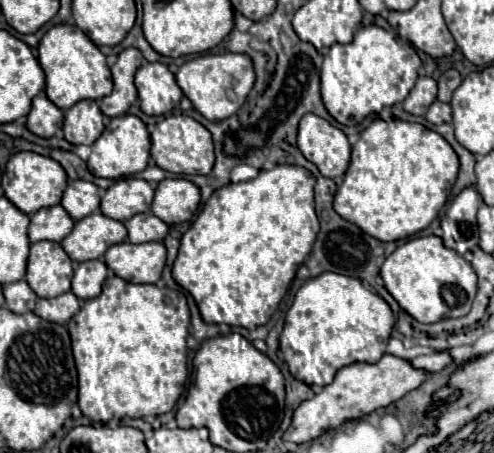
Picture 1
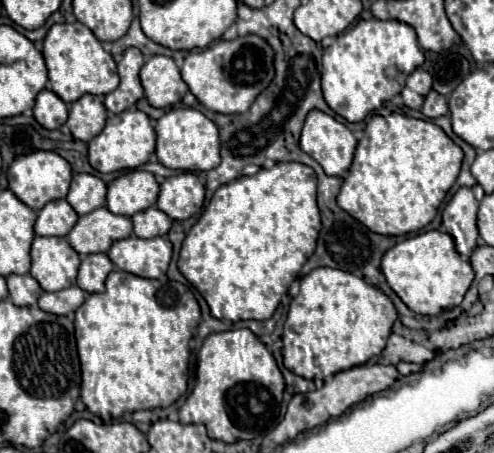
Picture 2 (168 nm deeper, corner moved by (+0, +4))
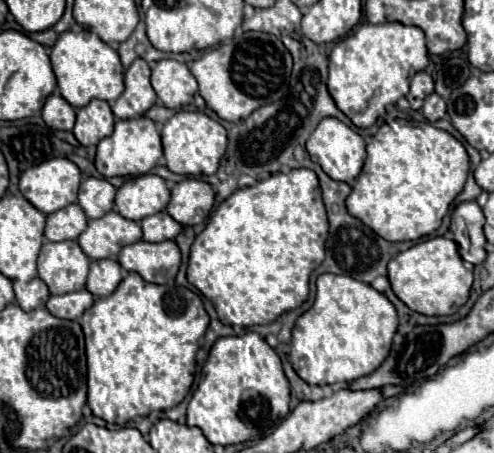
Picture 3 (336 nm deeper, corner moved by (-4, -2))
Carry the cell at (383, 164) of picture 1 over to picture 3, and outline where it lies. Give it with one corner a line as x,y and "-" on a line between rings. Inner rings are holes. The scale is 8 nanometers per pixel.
396,119
380,126
380,130
372,136
372,142
366,146
366,152
368,158
364,168
352,188
352,194
346,198
348,212
390,242
414,242
432,234
442,224
452,200
462,192
468,176
468,154
462,142
428,122
409,124
406,120

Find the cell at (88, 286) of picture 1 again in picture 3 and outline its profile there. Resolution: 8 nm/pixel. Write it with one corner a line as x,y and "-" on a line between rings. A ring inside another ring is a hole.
92,260
90,262
90,274
88,274
88,282
86,288
96,296
110,296
118,282
122,280
122,270
120,264
116,260

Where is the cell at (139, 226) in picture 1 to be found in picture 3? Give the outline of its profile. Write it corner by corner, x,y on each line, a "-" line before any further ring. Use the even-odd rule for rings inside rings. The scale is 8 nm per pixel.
166,210
144,218
140,222
140,226
142,226
146,242
162,242
166,238
174,240
178,236
178,232
182,230
182,226
178,222
174,222
174,218
170,218
170,214
166,214

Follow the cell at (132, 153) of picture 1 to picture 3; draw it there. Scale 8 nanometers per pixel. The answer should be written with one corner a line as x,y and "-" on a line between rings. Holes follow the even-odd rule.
132,118
132,120
116,120
114,124
114,134
104,138
98,144
98,152
96,152
96,170
110,178
110,176
140,176
140,174
148,174
158,160
162,158
162,142
160,142
160,132
156,128
156,124
146,118

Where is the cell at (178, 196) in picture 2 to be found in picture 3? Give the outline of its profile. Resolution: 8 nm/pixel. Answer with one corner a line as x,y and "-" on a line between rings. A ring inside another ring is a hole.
186,178
172,188
168,214
182,226
194,226
208,218
214,206
214,190
208,182

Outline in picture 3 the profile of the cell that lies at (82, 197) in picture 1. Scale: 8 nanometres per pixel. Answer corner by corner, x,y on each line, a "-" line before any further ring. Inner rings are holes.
86,178
80,186
78,204
86,212
88,218
100,218
114,208
116,188
108,180

